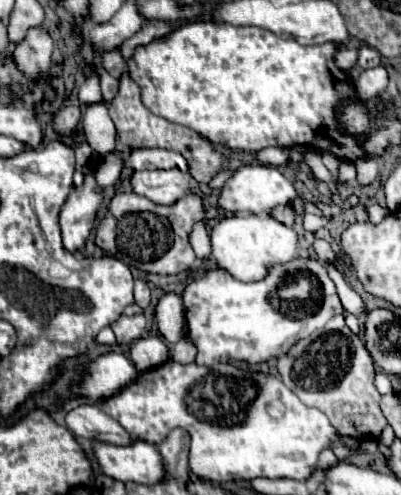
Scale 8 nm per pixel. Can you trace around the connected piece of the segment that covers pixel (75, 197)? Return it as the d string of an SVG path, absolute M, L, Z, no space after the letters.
M90 170L84 176L84 184L70 190L70 196L60 212L62 240L66 250L76 252L84 246L86 238L94 230L94 220L102 206L102 200L102 190L96 184L94 170Z

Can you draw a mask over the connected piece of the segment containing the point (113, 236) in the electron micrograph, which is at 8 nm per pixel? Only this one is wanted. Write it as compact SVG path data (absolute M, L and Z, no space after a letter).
M134 192L116 194L110 202L106 218L96 230L96 244L110 256L118 256L124 264L150 274L180 274L196 260L188 242L190 230L196 222L210 220L210 212L204 200L196 194L188 194L172 206L158 206Z

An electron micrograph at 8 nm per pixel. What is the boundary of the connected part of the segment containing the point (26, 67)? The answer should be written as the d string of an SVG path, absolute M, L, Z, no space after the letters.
M30 28L22 42L16 44L14 50L14 60L18 68L24 72L28 78L38 78L50 70L50 56L52 56L52 38L50 34L42 28Z

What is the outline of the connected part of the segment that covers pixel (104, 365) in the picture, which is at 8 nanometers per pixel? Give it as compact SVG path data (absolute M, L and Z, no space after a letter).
M110 352L88 364L84 382L80 388L76 388L76 392L92 400L110 398L126 388L136 376L136 368L124 354Z

